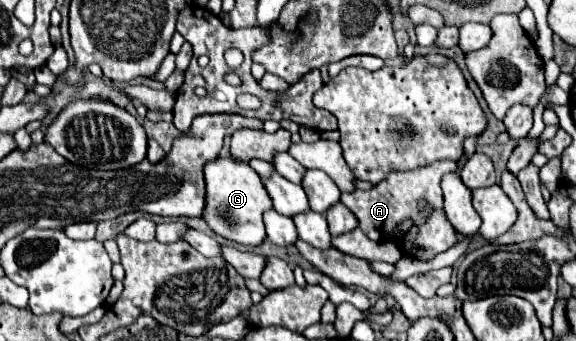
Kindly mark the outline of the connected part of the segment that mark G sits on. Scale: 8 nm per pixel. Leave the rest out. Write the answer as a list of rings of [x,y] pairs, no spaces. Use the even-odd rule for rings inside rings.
[[[216,157],[204,165],[204,179],[206,179],[206,209],[204,221],[210,229],[230,241],[256,247],[266,239],[266,229],[262,215],[264,211],[272,209],[272,201],[264,191],[262,179],[258,173],[244,161],[234,157]]]

